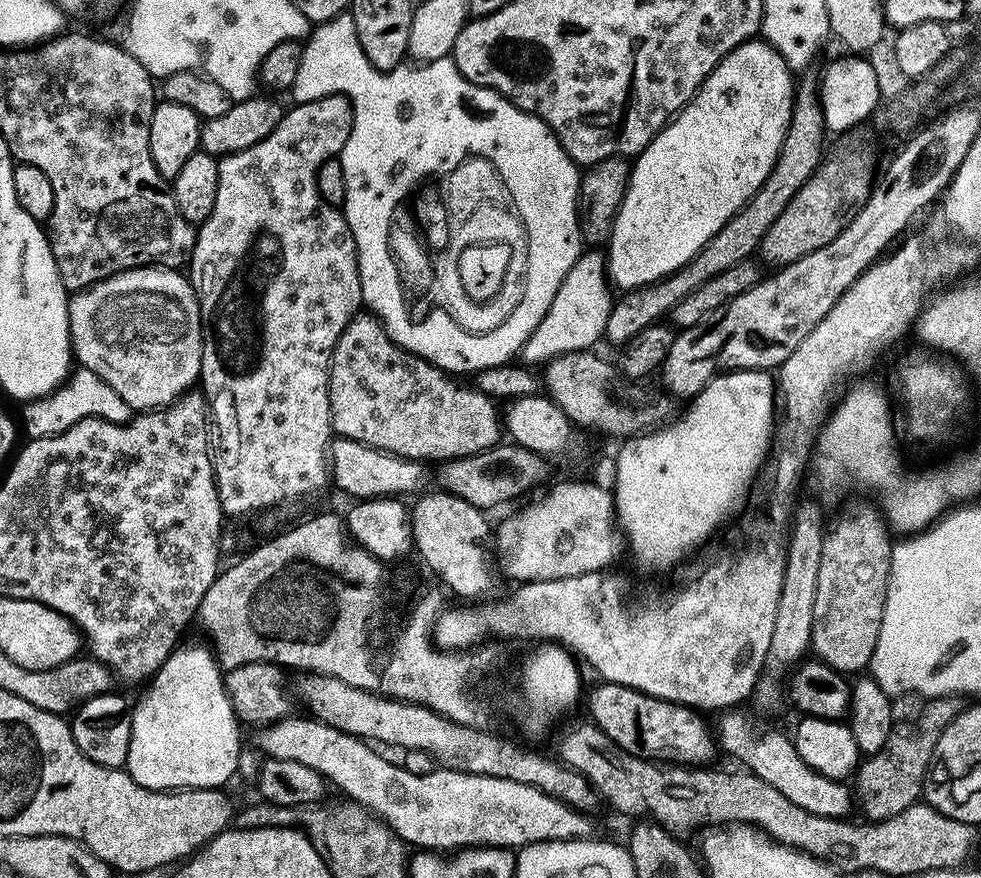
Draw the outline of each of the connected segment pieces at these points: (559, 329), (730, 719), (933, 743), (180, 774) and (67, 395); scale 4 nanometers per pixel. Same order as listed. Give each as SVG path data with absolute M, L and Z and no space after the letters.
M600 250L585 251L566 274L562 286L558 286L554 302L550 302L542 322L538 322L534 334L530 334L530 338L524 343L523 363L528 366L543 366L562 354L595 349L595 344L604 340L606 318L610 318L614 303L611 291L613 289L606 275L605 253Z
M724 710L719 713L718 744L723 751L725 748L734 759L741 760L744 763L741 765L752 775L762 778L762 782L774 786L774 790L779 790L781 794L786 794L786 798L790 798L790 802L794 802L794 806L802 806L802 810L810 810L810 814L819 816L844 818L849 815L848 811L851 810L852 804L854 808L854 792L851 787L847 788L847 783L831 780L828 776L823 776L818 770L811 768L802 758L802 754L798 754L793 737L789 733L788 736L784 732L766 732L760 735L755 722L746 713L740 711L744 710Z
M938 696L927 701L928 704L916 716L913 724L897 723L893 727L888 739L887 755L892 755L892 760L884 758L868 758L857 767L854 773L855 787L861 788L864 793L859 793L858 804L864 807L864 812L869 821L885 820L921 799L924 791L924 782L928 774L928 766L932 763L932 755L938 746L938 738L954 722L954 718L962 711L961 697Z
M177 647L155 676L151 677L144 697L131 709L132 732L128 735L128 762L126 771L138 786L167 792L178 788L219 788L236 772L240 764L241 725L230 706L230 698L224 689L222 671L211 647Z
M77 367L68 379L59 388L55 388L49 396L41 396L38 400L25 403L23 408L22 432L23 435L25 432L25 437L28 438L57 436L86 418L98 418L115 424L125 424L134 415L132 407L122 402L122 398L105 380L98 378L94 370L82 367Z

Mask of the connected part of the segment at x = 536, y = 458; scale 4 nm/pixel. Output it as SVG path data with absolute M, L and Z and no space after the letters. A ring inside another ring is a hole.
M501 442L473 456L460 456L456 460L445 460L434 472L439 487L465 499L483 510L496 508L507 500L516 499L527 488L536 488L548 476L549 461L537 452L531 452L511 442Z

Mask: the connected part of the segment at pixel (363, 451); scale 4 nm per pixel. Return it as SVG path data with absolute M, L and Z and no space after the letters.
M333 439L330 445L330 476L342 491L352 498L404 498L407 492L420 494L425 491L424 483L430 480L430 472L419 460L401 460L389 452L381 452L357 440Z

